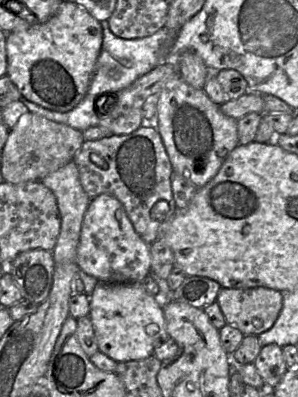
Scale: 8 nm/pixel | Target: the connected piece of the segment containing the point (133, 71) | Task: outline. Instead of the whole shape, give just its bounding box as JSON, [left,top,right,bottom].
[21,20,168,132]

